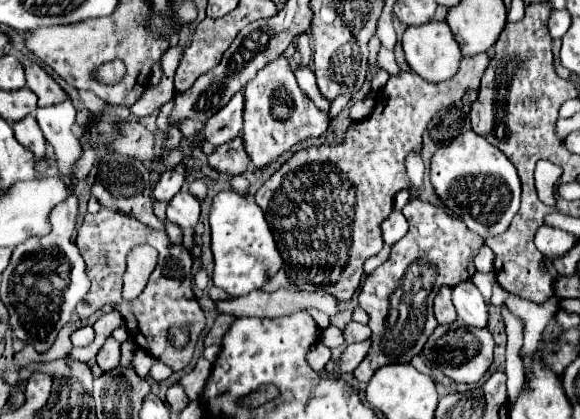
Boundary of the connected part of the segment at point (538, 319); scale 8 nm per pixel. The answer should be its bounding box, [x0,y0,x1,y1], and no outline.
[505,295,561,381]

